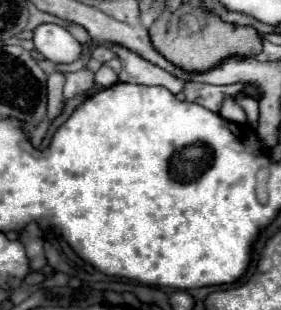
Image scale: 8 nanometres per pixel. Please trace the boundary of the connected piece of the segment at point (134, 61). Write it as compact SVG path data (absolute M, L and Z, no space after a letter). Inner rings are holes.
M113 46L113 50L117 52L123 68L119 74L121 82L131 82L131 84L145 84L145 86L163 86L173 94L183 92L183 80L171 76L169 72L161 70L159 66L143 60L141 56L137 56L135 52L129 52L121 46Z

